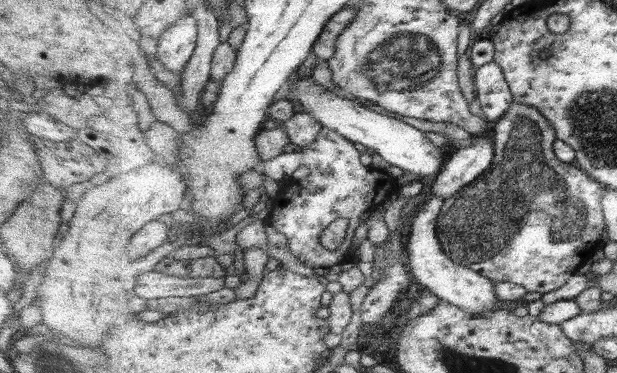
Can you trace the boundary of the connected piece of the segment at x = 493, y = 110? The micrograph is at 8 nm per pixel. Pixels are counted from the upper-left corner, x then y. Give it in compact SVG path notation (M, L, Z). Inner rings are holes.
M491 61L477 68L475 86L484 117L490 122L504 118L514 101L511 87L500 65Z

